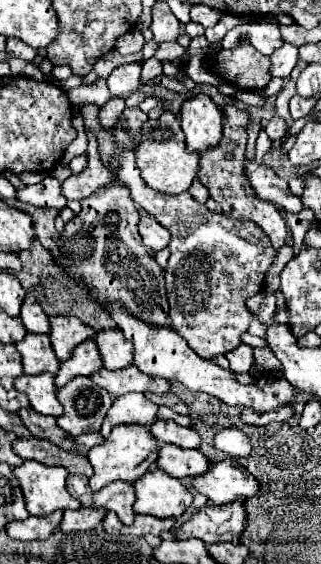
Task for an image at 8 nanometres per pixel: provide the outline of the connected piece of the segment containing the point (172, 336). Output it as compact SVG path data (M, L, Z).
M109 305L107 311L115 319L117 327L125 333L125 337L129 341L133 341L133 345L135 345L135 365L143 373L147 373L149 377L163 377L163 379L169 379L169 381L179 381L191 391L201 391L201 393L213 395L213 397L221 399L227 405L251 407L257 413L275 411L275 409L279 409L283 405L293 403L295 397L299 395L299 389L289 385L289 381L285 377L273 377L271 373L261 373L253 383L241 385L235 379L235 373L231 369L223 369L217 361L201 359L195 351L189 349L185 339L179 337L179 333L173 331L171 327L145 325L143 321L137 321L135 317L129 317L121 309L121 305Z

